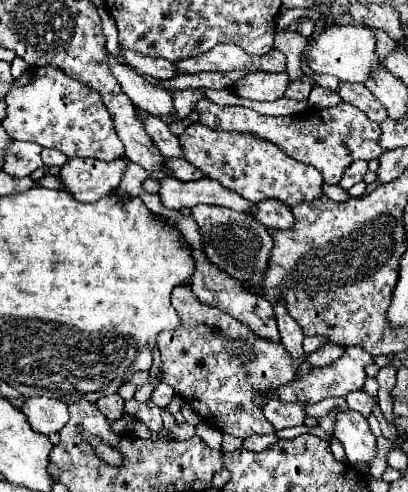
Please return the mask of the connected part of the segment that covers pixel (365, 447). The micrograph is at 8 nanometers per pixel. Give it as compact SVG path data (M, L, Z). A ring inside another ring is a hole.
M338 410L332 434L342 442L350 462L370 464L376 454L376 438L366 418L352 410Z

